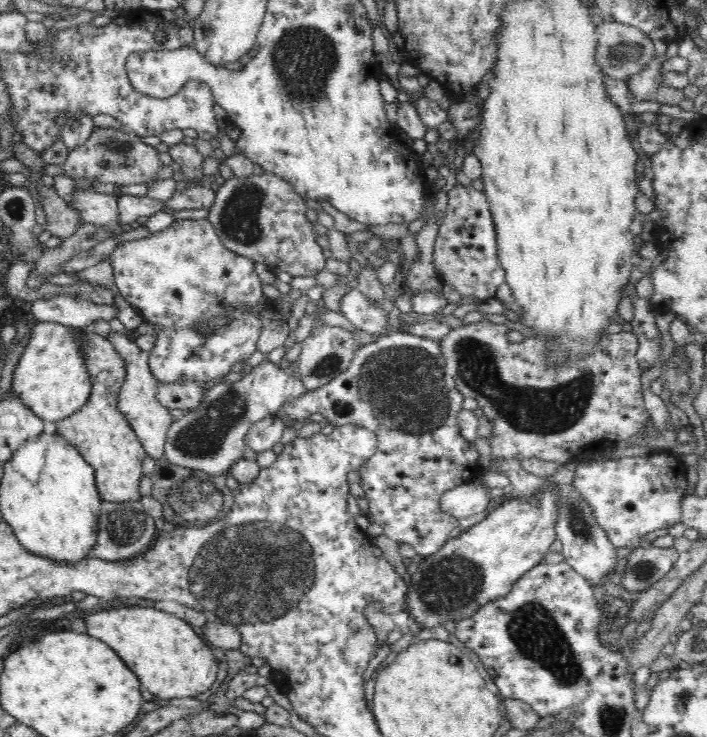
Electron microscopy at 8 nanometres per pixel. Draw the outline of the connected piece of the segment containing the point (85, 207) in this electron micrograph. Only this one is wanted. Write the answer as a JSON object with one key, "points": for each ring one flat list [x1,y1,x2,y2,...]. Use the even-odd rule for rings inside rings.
{"points":[[77,190,73,192,75,209,84,224,91,224,102,228,114,228,116,224,121,223,119,220,119,207,117,204,117,196,113,194,100,194,93,190]]}

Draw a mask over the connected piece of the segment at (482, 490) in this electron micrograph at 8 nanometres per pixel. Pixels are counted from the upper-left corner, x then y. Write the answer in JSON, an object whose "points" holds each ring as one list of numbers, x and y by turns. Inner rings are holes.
{"points":[[472,482,446,490,440,498,440,509,454,518,462,520,472,514,484,512,488,502,490,502,488,489,482,483]]}

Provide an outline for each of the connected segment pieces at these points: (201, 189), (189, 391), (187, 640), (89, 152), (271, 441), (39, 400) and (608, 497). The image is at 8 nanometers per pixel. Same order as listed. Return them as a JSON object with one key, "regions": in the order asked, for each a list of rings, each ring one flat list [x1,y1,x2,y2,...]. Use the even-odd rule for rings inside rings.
{"regions":[[[209,184,194,185,185,190,175,192,165,202,165,212,176,213,182,210,207,209,215,202,217,192]],[[185,382,157,384,157,401,168,410,194,410,205,399,204,383]],[[118,607,84,616,87,633,104,642,138,676,160,703,172,698,196,697,211,688,218,662,210,648,182,618,156,607]],[[94,126,90,138,86,144,76,146,74,150,68,149,68,159,60,165,64,169,64,176,77,179,89,179,93,185,95,182,110,182,121,186,144,185,148,188,148,182,157,176,163,164,154,146,148,145,138,138,133,131,125,128,116,130,111,128,99,128]],[[272,413,249,428,245,436,247,448,255,453,262,453,273,450,275,444,280,442,280,437,286,426,287,421,279,414]],[[55,322,33,323,28,344,13,371,11,390,42,420,58,422,78,412,92,394,78,329]],[[651,450,647,456,616,455,607,461,589,465,578,462,572,483,590,505,598,524,606,531,610,542,616,548,637,549,646,534,660,528,672,528,680,522,683,498,691,494,687,467,681,464,678,455,672,454,670,450]]]}

